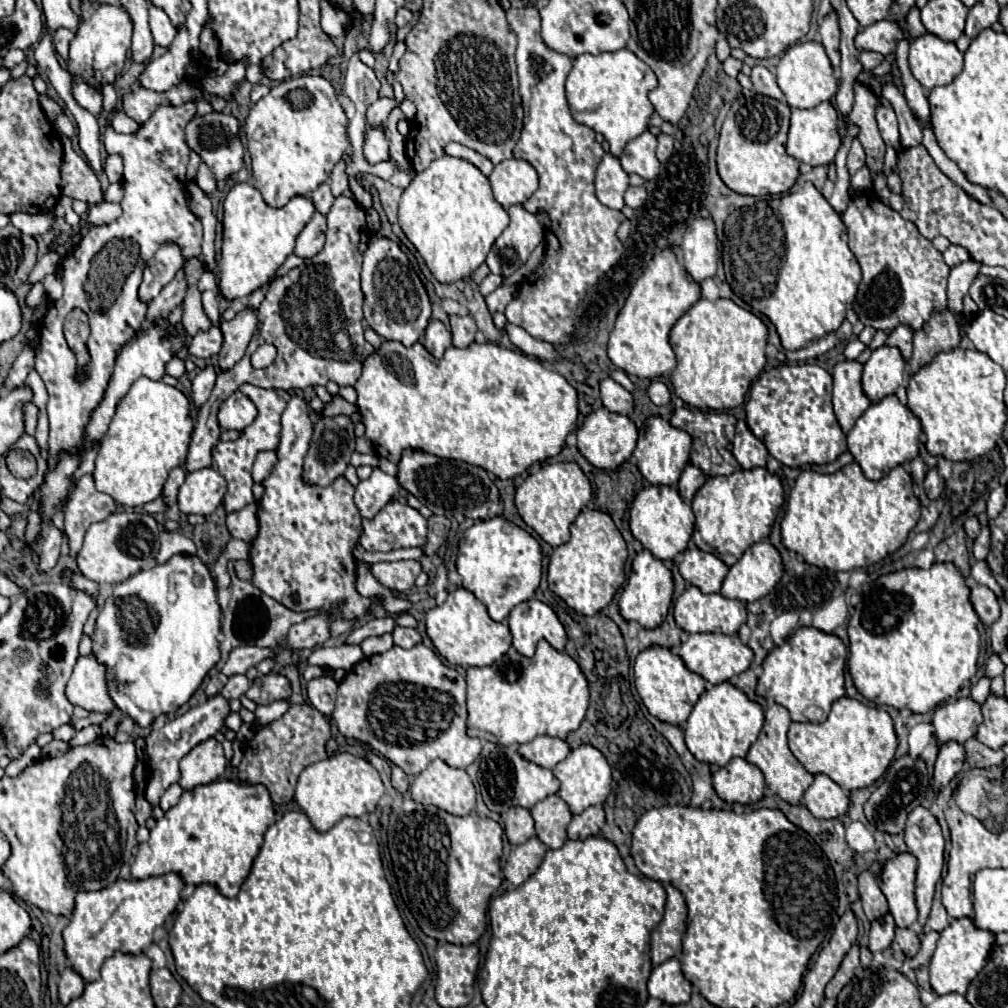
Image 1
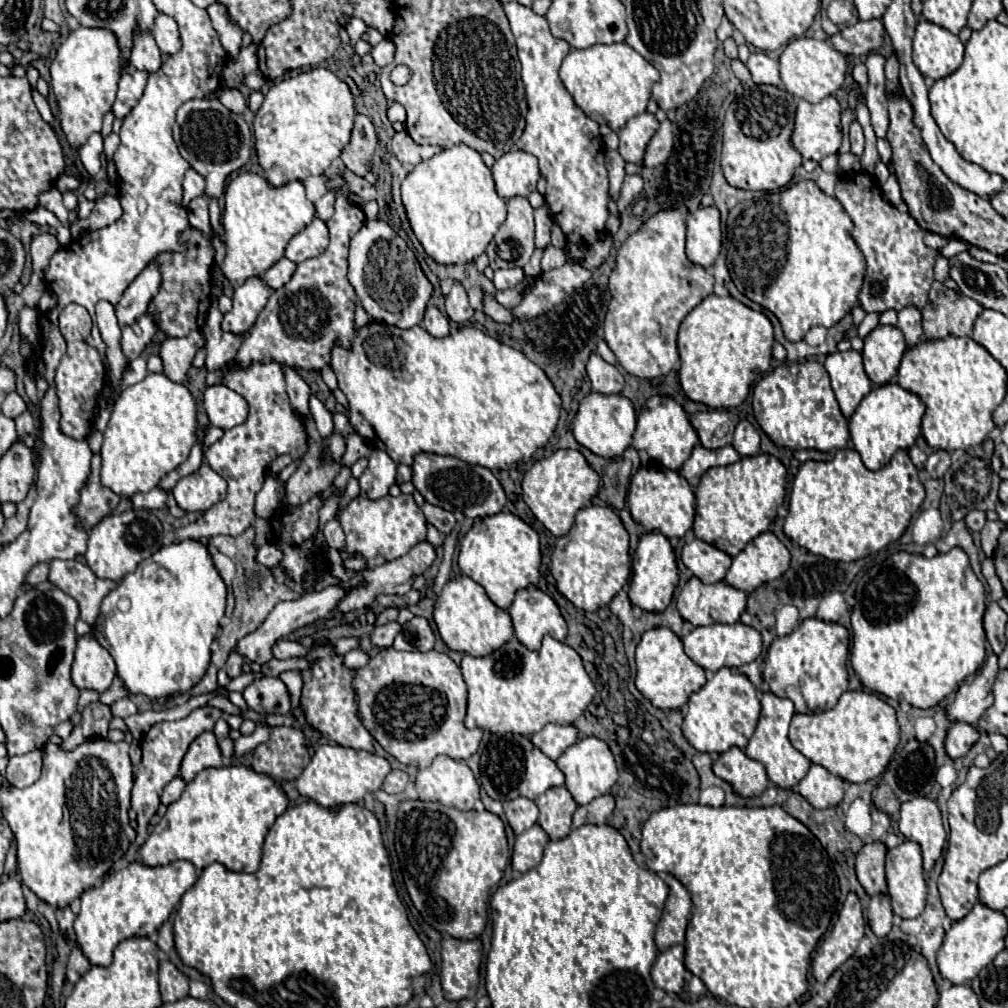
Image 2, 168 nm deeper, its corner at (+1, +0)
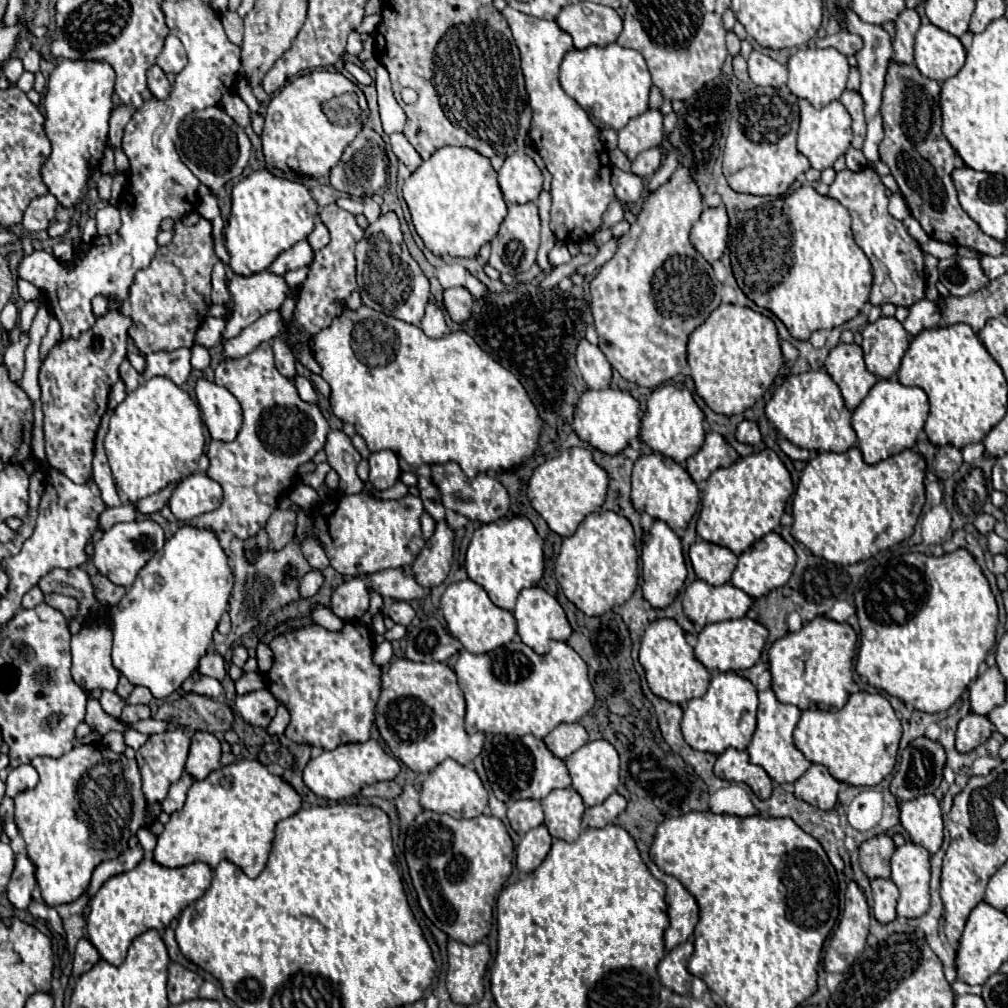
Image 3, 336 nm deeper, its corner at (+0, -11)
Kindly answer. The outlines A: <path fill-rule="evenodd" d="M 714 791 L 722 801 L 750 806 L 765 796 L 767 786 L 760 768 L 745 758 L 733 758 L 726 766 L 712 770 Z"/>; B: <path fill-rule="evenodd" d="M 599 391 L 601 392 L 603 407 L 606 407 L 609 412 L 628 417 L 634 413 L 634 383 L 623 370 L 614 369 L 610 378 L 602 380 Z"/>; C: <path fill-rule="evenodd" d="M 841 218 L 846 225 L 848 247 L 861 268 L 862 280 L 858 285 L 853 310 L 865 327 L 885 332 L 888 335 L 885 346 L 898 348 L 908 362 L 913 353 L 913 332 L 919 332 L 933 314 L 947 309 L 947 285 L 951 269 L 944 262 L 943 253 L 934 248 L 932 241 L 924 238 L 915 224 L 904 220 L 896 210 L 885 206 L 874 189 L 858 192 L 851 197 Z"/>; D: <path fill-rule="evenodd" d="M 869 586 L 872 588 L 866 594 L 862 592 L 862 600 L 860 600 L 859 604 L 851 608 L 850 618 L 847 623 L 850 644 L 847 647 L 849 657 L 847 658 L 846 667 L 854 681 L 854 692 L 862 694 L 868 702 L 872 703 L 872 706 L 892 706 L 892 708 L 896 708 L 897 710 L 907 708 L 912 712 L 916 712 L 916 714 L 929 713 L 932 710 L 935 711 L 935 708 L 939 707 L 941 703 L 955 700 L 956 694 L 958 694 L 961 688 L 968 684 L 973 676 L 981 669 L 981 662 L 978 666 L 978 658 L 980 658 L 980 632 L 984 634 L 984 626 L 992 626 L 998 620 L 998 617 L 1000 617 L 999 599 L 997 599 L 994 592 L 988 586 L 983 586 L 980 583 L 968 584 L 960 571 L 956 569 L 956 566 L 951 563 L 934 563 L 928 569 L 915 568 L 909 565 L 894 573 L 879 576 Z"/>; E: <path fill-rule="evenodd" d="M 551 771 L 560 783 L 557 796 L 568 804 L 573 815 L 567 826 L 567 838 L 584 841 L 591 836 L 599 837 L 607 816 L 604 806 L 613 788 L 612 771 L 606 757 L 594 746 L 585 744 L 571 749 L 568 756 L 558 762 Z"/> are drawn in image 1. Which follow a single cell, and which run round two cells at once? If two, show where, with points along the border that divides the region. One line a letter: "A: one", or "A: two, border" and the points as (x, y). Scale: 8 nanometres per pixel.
A: one
B: two, border (610, 377), (617, 383), (620, 383), (632, 395)
C: two, border (913, 331), (907, 325), (901, 324), (889, 335)
D: two, border (970, 584), (968, 587), (968, 599), (979, 620), (984, 625)
E: two, border (603, 807), (592, 805), (573, 815)

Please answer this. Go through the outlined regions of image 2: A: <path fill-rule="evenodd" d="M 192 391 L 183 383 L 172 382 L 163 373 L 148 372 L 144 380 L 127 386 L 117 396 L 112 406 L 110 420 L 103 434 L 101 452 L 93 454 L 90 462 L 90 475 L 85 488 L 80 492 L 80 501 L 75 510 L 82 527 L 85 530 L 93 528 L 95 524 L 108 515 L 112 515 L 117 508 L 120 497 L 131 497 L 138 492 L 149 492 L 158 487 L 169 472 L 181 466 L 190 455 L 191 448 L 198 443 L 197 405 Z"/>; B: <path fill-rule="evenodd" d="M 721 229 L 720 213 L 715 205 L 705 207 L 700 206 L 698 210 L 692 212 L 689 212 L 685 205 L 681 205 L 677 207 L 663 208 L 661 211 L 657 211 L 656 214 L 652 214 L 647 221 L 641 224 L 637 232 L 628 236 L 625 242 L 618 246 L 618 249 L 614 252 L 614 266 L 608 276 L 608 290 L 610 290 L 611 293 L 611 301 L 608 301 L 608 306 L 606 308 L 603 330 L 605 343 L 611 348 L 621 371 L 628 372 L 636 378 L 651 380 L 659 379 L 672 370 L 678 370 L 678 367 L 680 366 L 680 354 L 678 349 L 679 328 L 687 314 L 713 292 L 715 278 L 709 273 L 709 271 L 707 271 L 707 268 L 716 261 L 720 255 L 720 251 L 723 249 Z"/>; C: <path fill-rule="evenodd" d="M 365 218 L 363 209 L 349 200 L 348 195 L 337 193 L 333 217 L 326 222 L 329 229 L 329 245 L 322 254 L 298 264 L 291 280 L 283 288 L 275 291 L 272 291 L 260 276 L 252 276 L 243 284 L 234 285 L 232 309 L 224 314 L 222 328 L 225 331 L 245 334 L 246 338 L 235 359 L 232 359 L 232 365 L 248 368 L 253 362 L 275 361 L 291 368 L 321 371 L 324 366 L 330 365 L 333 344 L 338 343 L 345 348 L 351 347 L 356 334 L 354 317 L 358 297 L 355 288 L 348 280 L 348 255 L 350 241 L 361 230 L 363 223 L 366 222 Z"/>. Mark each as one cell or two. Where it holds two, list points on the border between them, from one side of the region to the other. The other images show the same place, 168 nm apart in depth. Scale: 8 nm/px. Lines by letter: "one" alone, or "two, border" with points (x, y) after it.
A: two, border (100, 453), (101, 467), (99, 479), (119, 497)
B: two, border (689, 212), (685, 217), (685, 253), (694, 263), (698, 263), (706, 269)
C: two, border (272, 291), (265, 305), (245, 334)

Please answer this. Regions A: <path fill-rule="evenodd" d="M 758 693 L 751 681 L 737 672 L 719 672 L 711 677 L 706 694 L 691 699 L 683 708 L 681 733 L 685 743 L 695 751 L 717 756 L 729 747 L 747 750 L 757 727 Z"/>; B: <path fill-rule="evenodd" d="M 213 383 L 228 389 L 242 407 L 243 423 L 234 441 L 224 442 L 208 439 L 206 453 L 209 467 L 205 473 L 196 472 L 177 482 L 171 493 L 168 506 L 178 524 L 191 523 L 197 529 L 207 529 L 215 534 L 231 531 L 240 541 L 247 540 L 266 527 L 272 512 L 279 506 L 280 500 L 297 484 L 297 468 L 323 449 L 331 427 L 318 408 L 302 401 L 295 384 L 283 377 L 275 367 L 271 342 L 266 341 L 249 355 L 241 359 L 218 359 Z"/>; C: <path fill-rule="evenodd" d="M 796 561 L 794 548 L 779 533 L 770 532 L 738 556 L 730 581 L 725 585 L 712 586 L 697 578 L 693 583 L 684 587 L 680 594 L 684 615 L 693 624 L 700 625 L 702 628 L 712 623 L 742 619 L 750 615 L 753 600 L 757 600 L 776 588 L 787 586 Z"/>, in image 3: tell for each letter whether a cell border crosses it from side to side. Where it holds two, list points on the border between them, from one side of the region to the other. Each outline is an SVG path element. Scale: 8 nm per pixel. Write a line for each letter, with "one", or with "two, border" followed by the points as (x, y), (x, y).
A: one
B: two, border (204, 473), (221, 487), (221, 502), (217, 508), (198, 515), (191, 523)
C: two, border (729, 582), (743, 590), (752, 600)

